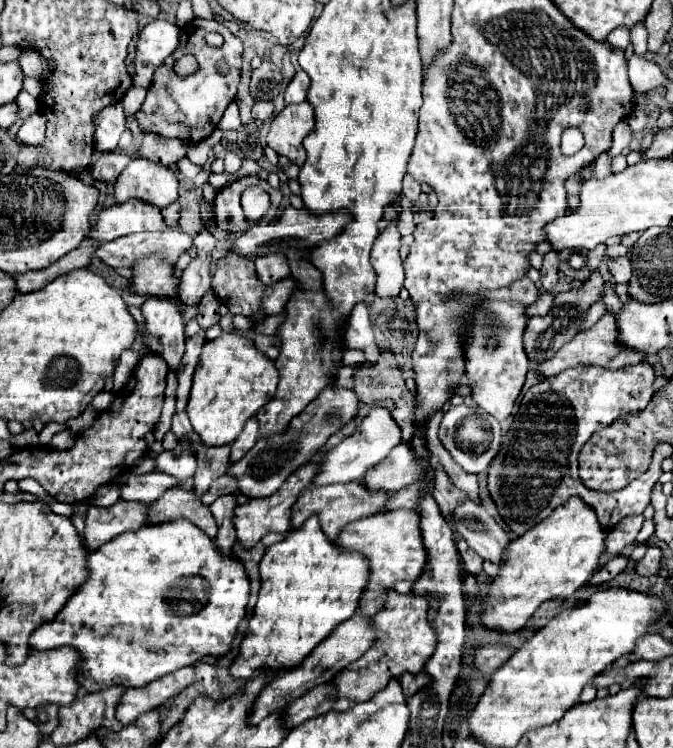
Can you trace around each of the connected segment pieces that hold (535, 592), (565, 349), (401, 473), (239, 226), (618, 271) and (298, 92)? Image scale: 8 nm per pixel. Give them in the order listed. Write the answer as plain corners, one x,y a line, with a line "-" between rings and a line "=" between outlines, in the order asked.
580,498
568,500
546,520
508,544
500,570
484,596
486,602
480,610
480,624
506,634
522,630
542,602
556,596
568,598
592,578
604,552
604,542
606,532
600,528
596,512
=
604,314
604,316
596,322
596,326
592,326
590,330
578,332
568,344
564,344
564,346
554,354
554,358
536,364
534,372
536,372
538,380
556,376
556,374
560,374
562,370
574,368
574,366
580,366
580,364
616,370
616,368
624,368
624,366
628,366
628,364
638,364
638,362
642,362
644,356
638,354
638,352
634,352
634,350
630,350
630,348
620,346
618,340
616,340
616,334
618,334
618,330
616,330
616,318
614,318
612,314
=
398,444
368,476
364,484
368,488
384,488
384,492
396,492
402,486
414,484
428,474
428,464
414,458
414,450
408,444
=
248,176
244,180
232,182
226,186
226,190
220,190
214,198
214,222
228,234
242,234
248,226
252,226
240,206
240,192
252,184
260,184
254,176
=
628,258
608,260
608,270
610,270
614,282
628,282
632,276
632,264
=
298,70
294,74
294,78
290,80
286,92
284,92
286,104
300,104
300,102
304,102
308,88
310,88
310,78
302,70

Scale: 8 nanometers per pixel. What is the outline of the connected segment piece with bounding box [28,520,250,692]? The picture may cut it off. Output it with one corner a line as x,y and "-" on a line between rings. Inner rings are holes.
172,520
172,522
164,522
164,524
154,524
154,526
144,526
136,532
128,532
124,536
116,536
112,538
108,544
102,544
98,550
90,552
88,556
88,580
84,580
86,584
80,584
80,588
76,588
76,596
72,596
72,600
68,600
68,604
56,614
56,620
50,620
48,624
42,624
40,628
36,628
36,632
30,636
28,644
34,650
52,650
52,648
60,648
60,646
70,646
76,652
82,654
82,662
78,668
78,684
86,690
86,692
100,692
104,688
110,686
124,686
124,688
140,688
146,686
148,682
156,680
158,676
170,674
174,670
180,670
184,666
192,666
196,664
200,658
212,654
212,656
224,656
230,650
230,644
234,640
234,632
238,628
238,624
244,620
246,616
246,602
250,596
250,580
244,572
244,566
234,560
232,556
224,558
216,552
216,544
212,538
208,538
200,528
196,528
194,524
190,524
188,520
-
182,576
204,576
204,580
208,580
208,598
204,602
202,608
198,608
198,612
190,612
184,614
180,612
174,604
168,604
168,600
164,598
164,594
168,594
168,588
172,588
172,580
178,580

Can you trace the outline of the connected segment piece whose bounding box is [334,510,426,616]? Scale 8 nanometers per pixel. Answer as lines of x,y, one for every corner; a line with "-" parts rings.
392,510
380,512
376,516
368,516
368,520
356,520
356,524
348,524
344,532
334,540
336,546
344,550
360,552
370,562
370,578
360,596
360,610
364,616
374,616
386,600
386,592
398,580
416,582
426,564
426,550
422,546
420,536
420,516
416,510

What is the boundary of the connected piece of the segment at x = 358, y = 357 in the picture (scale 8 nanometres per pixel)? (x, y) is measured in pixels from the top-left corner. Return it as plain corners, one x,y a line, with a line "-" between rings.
347,350
343,352
343,365
353,366
365,361
364,352
361,350

